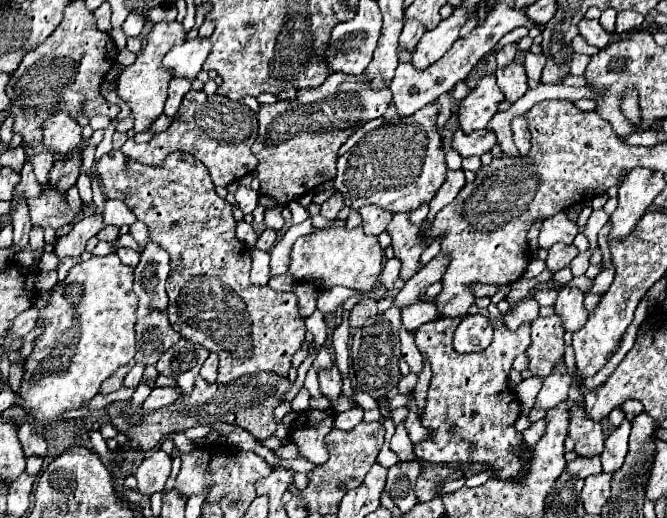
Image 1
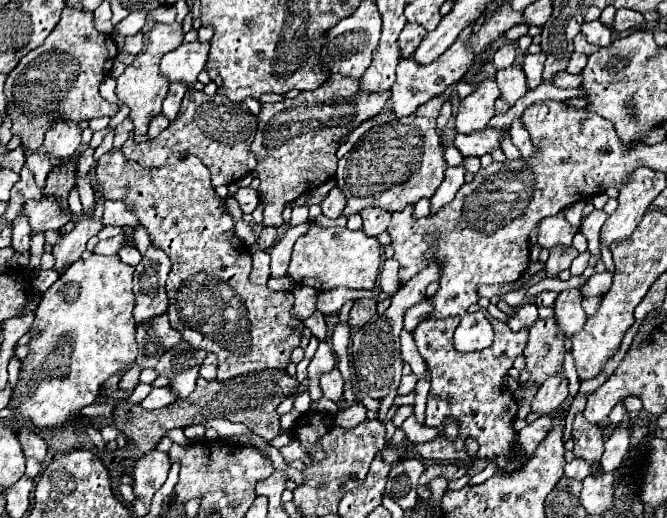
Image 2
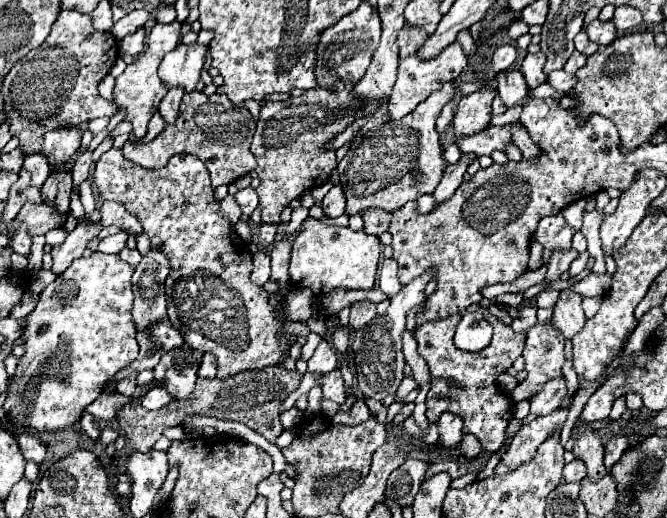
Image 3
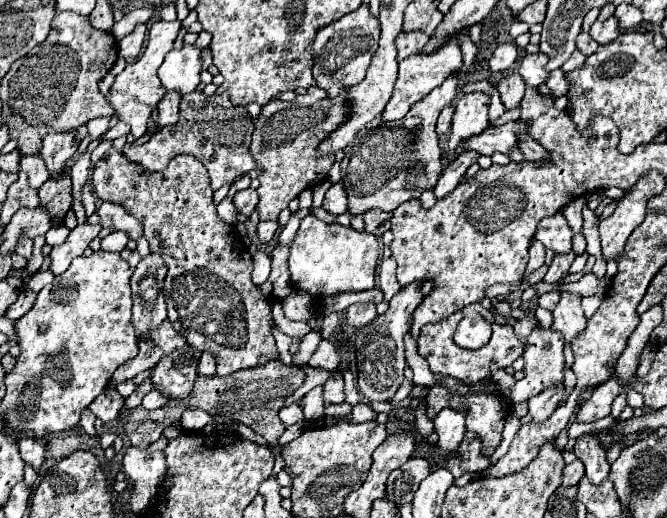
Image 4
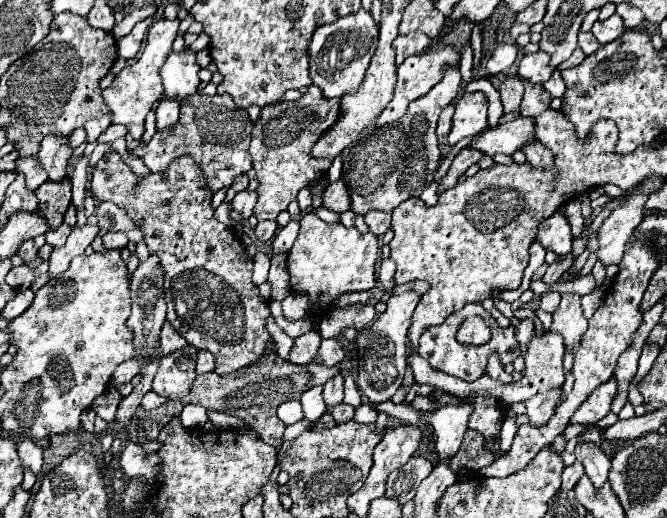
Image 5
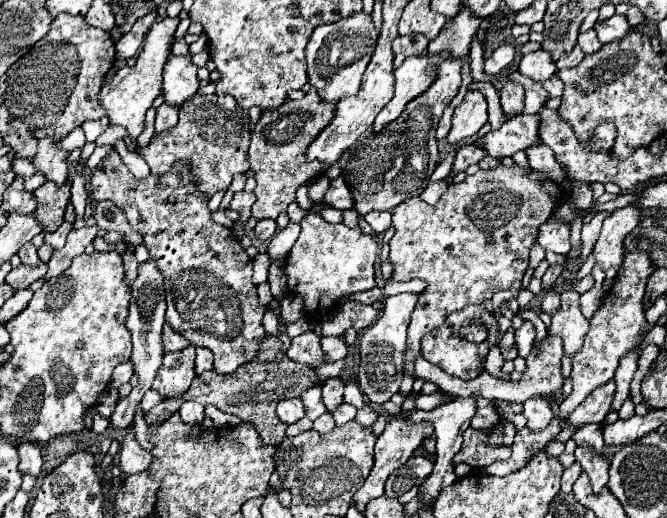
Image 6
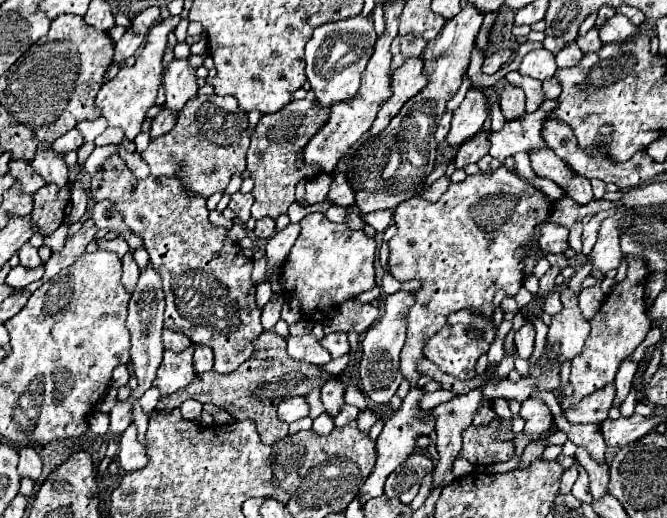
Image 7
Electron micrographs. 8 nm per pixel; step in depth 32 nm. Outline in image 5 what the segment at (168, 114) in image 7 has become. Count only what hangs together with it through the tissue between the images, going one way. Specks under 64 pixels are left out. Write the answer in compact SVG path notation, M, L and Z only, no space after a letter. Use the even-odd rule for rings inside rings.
M162 98L156 108L156 126L158 130L174 126L178 122L178 100L176 98Z

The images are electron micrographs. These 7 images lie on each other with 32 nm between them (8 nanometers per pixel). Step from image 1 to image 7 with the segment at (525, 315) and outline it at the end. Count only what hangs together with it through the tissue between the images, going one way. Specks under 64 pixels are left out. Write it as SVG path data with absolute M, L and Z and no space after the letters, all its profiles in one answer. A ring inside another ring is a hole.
M526 320L526 324L516 332L516 348L518 348L518 356L520 358L528 358L534 350L534 326L532 322Z

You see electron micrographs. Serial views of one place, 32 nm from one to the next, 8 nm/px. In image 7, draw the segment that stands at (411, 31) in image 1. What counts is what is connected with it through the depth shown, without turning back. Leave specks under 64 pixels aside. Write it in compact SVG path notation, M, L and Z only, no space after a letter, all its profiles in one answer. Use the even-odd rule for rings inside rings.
M396 36L392 42L392 70L400 68L400 64L412 56L422 56L426 48L426 40L420 36Z

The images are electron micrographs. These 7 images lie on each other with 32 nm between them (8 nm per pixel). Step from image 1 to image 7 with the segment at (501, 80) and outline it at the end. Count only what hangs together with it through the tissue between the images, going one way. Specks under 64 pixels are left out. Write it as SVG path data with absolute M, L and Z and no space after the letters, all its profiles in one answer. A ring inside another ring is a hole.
M508 84L500 94L500 108L506 120L514 120L516 116L524 114L524 92L518 86Z

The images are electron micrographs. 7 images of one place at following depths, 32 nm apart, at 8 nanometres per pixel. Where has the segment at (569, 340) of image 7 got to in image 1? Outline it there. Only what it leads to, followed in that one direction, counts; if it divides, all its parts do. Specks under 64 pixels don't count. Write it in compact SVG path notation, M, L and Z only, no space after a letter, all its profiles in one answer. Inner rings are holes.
M564 286L558 292L554 310L556 310L556 314L562 316L566 330L580 330L586 324L588 312L584 308L584 294L578 288Z

